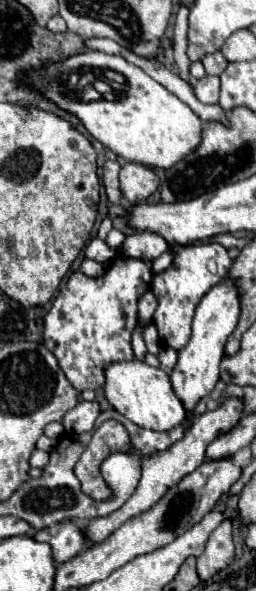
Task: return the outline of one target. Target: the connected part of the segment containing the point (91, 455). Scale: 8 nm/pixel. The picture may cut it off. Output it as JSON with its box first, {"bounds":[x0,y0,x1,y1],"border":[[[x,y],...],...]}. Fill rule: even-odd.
{"bounds":[74,420,132,484],"border":[[[118,420],[104,422],[92,436],[86,452],[82,454],[80,462],[76,464],[74,472],[80,484],[88,480],[88,474],[98,474],[102,462],[114,452],[128,452],[132,448],[126,428]]]}

